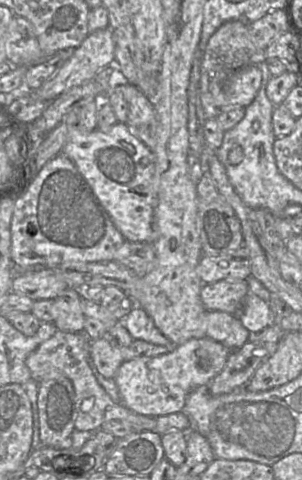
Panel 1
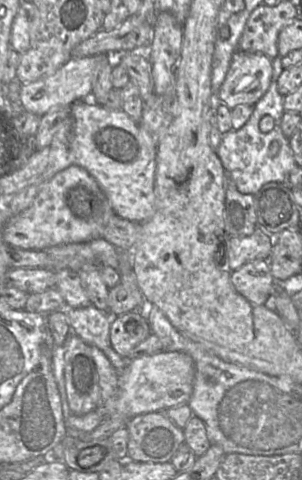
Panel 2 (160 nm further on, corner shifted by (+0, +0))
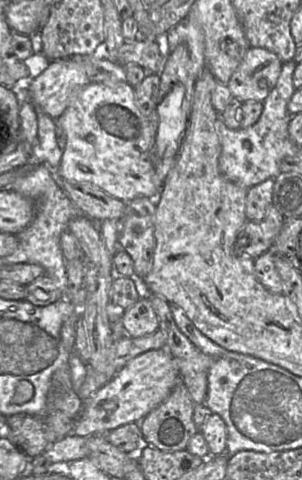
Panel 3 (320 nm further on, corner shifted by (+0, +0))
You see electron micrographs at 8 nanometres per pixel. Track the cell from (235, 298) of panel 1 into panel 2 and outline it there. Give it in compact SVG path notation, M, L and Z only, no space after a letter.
M269 259L249 262L230 275L236 291L253 305L263 305L277 290Z

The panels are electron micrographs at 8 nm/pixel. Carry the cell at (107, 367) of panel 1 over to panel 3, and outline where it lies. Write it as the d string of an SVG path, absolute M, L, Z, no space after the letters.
M139 298L134 305L125 309L121 321L126 334L133 338L150 335L159 329L159 319L148 298Z

